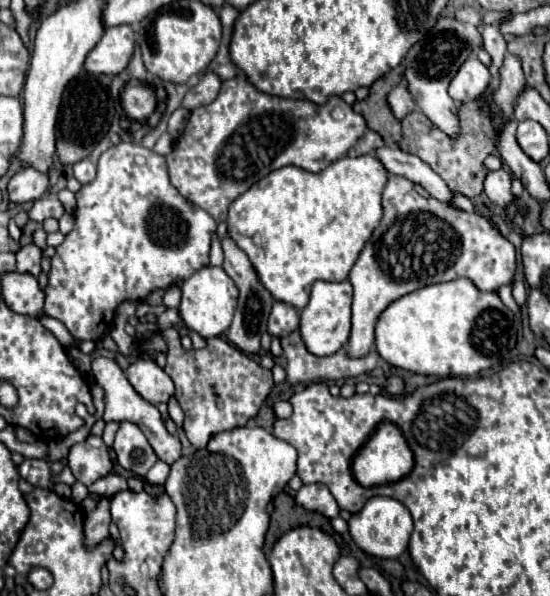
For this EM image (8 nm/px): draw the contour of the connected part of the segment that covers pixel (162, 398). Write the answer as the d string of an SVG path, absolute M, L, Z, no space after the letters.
M137 358L129 364L125 374L135 392L153 406L169 402L175 392L171 378L155 362L151 362L151 358Z

